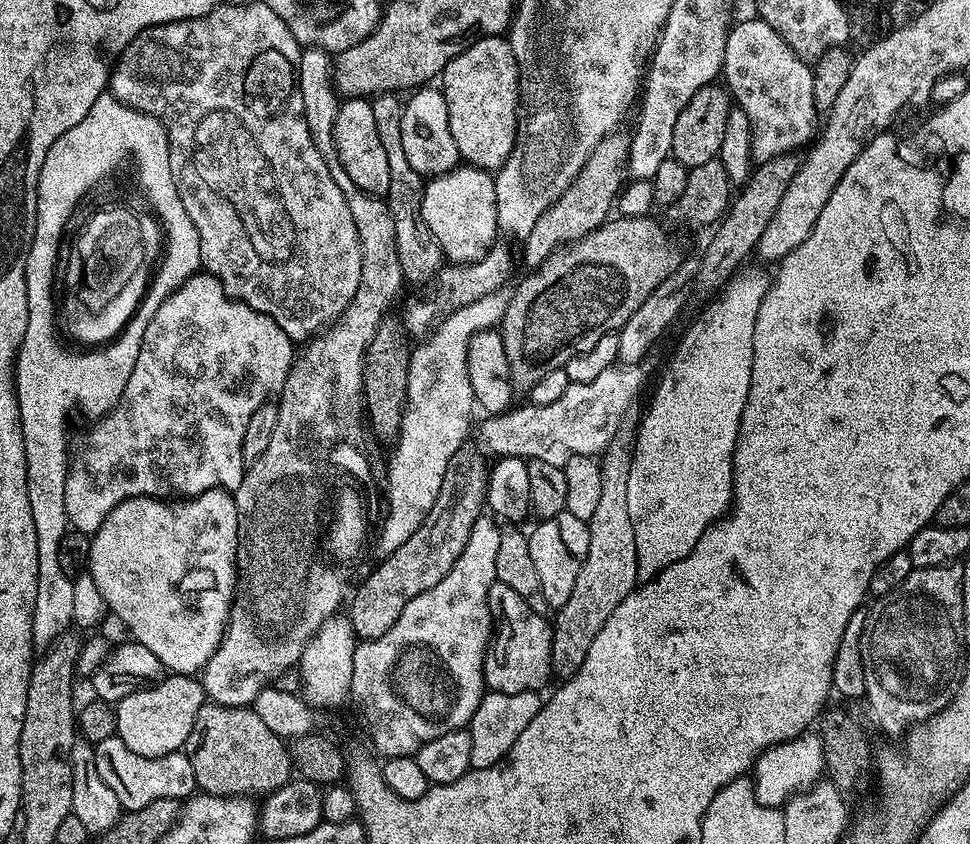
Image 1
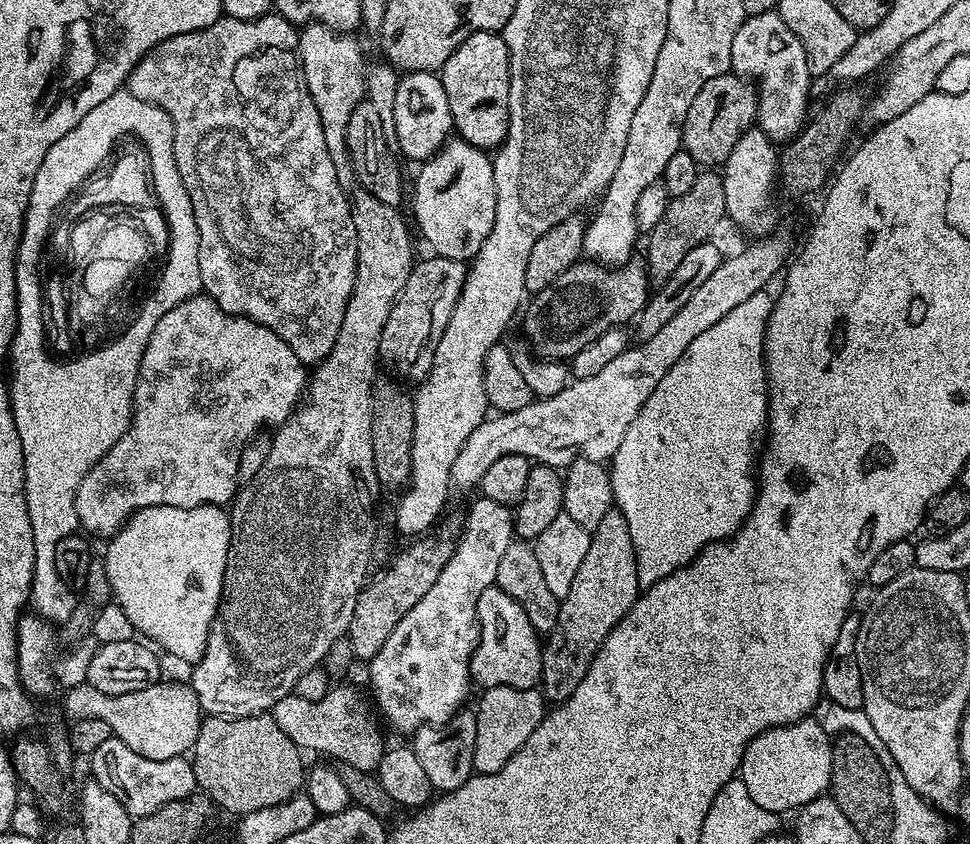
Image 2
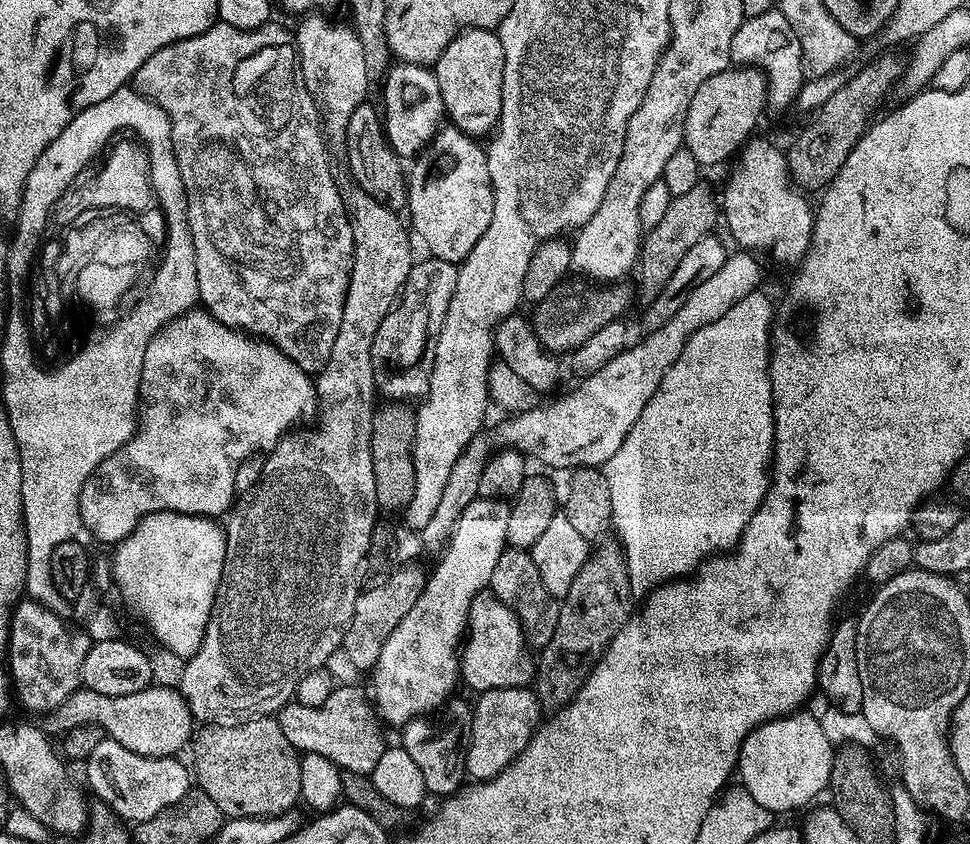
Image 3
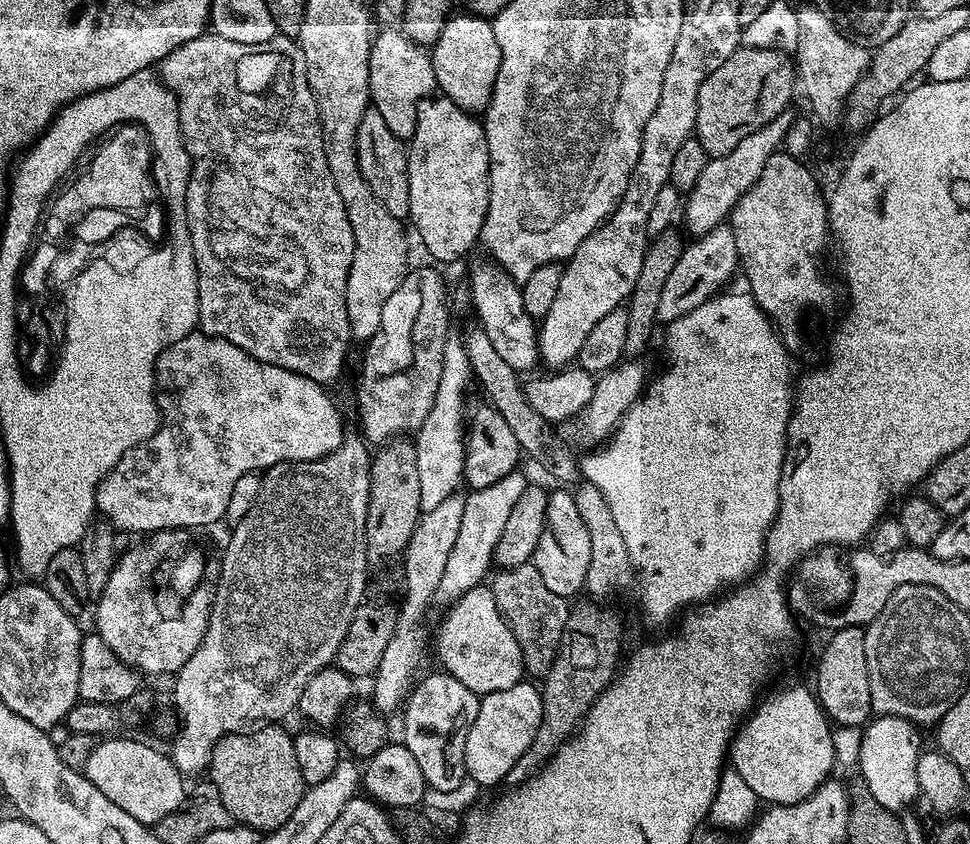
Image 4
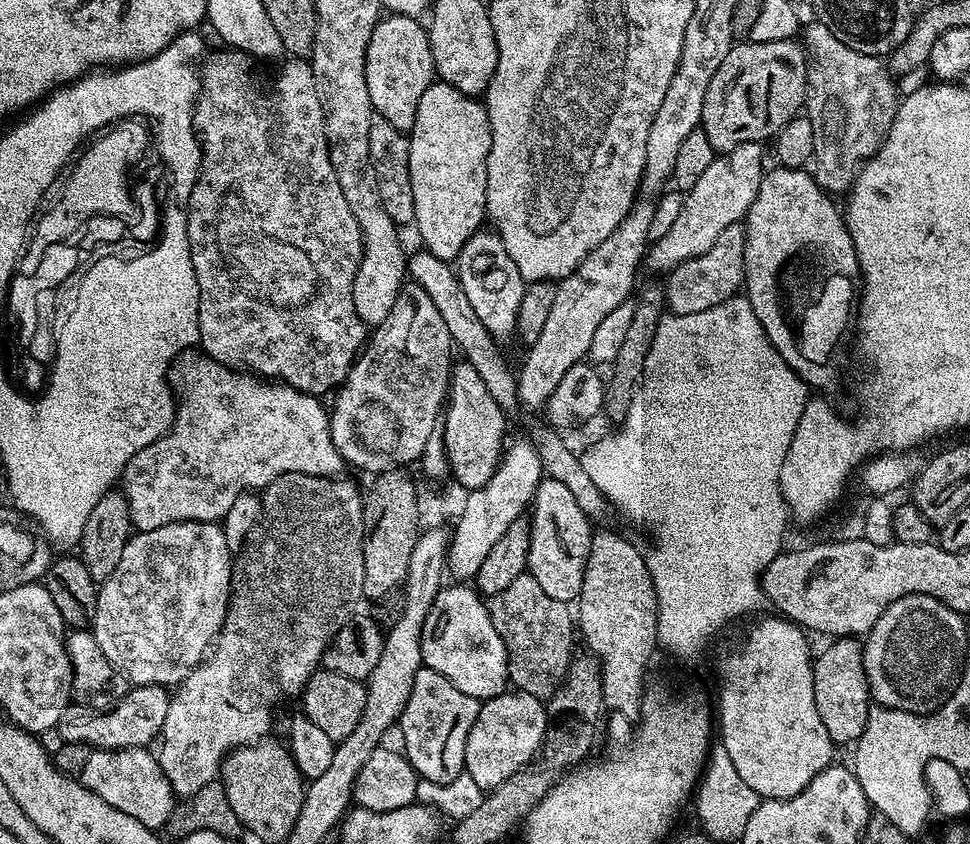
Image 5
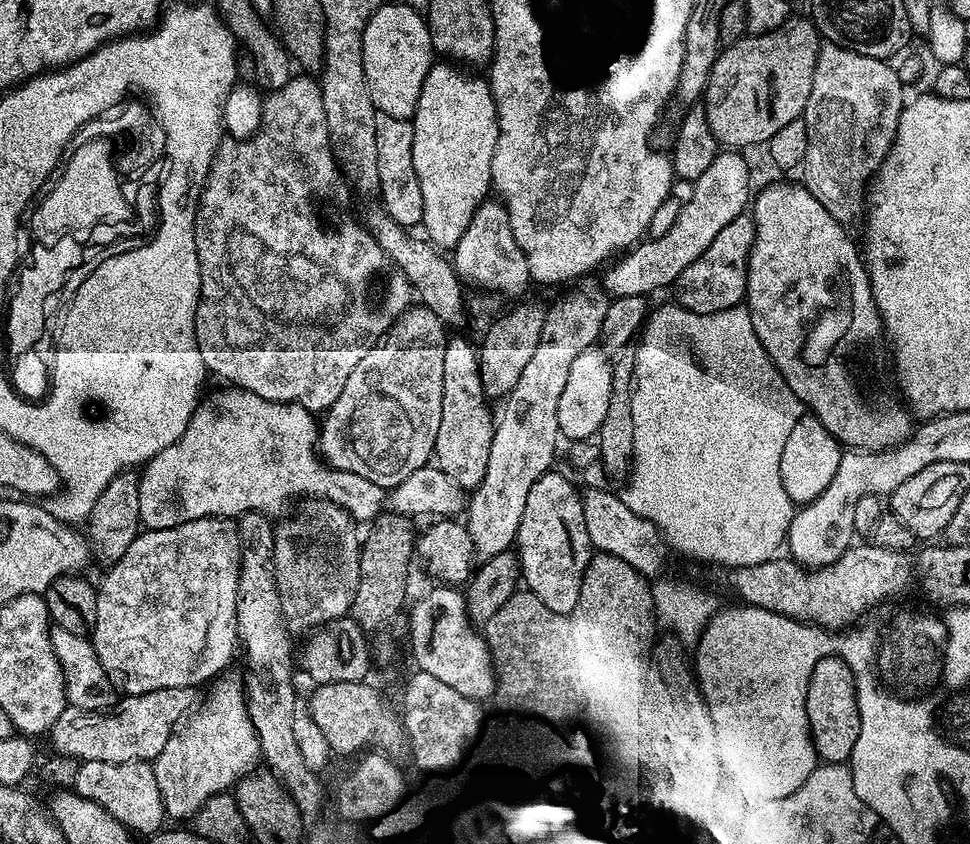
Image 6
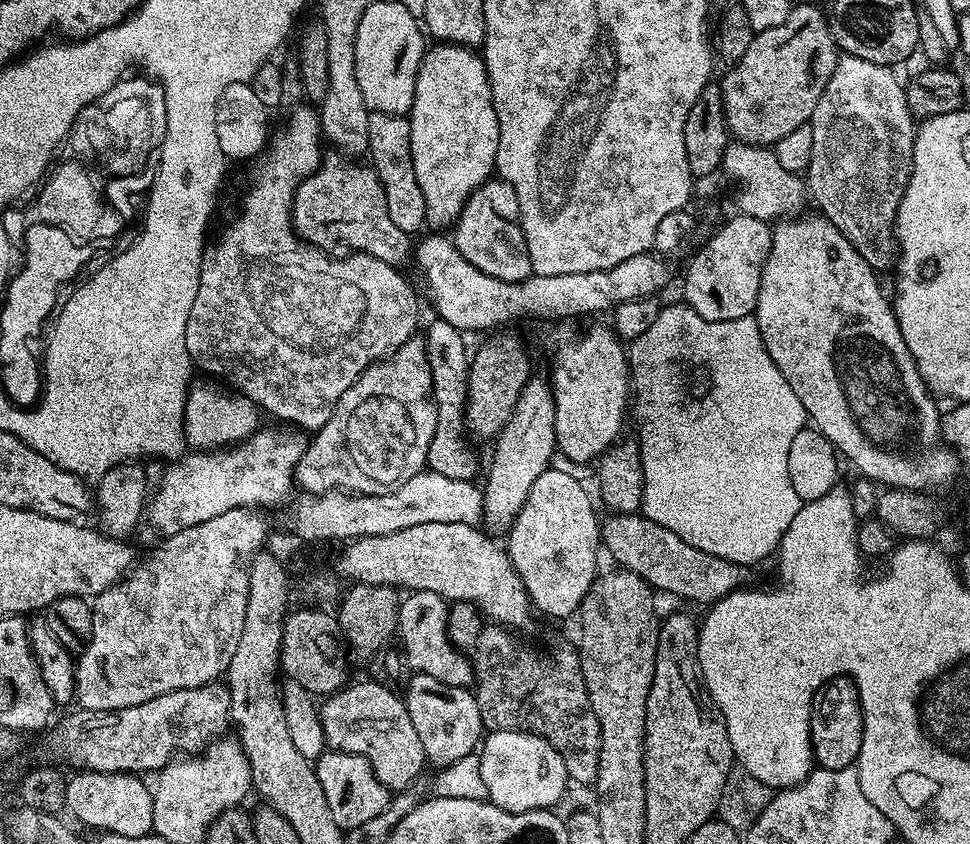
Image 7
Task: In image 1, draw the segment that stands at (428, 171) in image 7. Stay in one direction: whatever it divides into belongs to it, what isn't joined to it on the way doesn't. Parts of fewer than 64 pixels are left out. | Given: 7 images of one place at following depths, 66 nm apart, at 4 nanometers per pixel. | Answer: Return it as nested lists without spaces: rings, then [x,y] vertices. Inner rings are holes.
[[[457,166],[424,185],[422,218],[443,255],[453,264],[478,262],[497,243],[496,182],[491,171],[475,166]]]

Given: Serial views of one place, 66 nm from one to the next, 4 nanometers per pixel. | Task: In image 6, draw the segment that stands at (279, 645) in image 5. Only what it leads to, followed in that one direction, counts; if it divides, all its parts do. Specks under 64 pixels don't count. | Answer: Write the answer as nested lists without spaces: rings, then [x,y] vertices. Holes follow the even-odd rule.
[[[317,499],[297,514],[293,520],[275,529],[273,542],[273,574],[276,576],[276,593],[280,599],[280,609],[284,615],[289,633],[307,633],[314,628],[320,628],[331,620],[345,619],[352,611],[354,594],[360,581],[360,550],[361,537],[356,537],[357,525],[348,511],[339,504]],[[221,675],[207,689],[207,691],[209,690],[208,697],[205,700],[203,697],[199,707],[175,731],[172,731],[166,746],[162,746],[162,754],[158,754],[155,760],[151,761],[152,773],[158,782],[158,790],[162,794],[165,817],[172,819],[173,816],[176,820],[185,819],[184,821],[187,821],[196,815],[196,811],[211,796],[216,796],[219,792],[228,792],[236,781],[253,771],[257,765],[256,760],[258,762],[261,759],[256,731],[248,717],[243,683],[237,677],[235,680],[234,677],[228,675]]]

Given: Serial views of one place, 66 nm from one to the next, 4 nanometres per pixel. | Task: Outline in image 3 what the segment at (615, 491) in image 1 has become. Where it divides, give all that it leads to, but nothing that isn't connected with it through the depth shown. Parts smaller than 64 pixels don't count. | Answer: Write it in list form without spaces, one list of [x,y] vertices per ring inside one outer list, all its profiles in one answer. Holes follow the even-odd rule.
[[[619,547],[604,548],[601,552],[593,551],[588,561],[582,566],[574,586],[562,598],[558,614],[558,630],[554,638],[542,649],[538,663],[534,668],[534,691],[541,709],[555,714],[567,707],[596,663],[608,649],[608,643],[626,626],[634,614],[634,597],[628,581],[628,568],[624,564],[624,554]]]

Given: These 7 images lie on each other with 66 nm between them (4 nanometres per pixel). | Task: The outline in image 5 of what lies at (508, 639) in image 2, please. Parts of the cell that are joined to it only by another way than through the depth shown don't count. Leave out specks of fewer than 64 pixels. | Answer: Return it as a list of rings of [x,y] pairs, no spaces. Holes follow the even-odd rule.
[[[464,582],[449,583],[441,588],[440,593],[434,598],[432,611],[428,613],[424,623],[422,658],[424,659],[423,667],[442,674],[442,678],[454,682],[454,686],[458,686],[458,690],[462,690],[462,694],[470,694],[470,698],[481,702],[502,694],[510,684],[508,651],[498,630],[494,630],[491,607],[485,603],[475,587]]]

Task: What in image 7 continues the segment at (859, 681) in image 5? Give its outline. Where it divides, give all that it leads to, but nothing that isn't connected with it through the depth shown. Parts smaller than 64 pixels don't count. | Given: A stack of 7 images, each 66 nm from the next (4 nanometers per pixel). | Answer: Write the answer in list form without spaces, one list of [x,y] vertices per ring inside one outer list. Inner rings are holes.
[[[833,676],[812,698],[812,759],[826,770],[842,770],[855,765],[862,750],[864,715],[860,709],[860,692],[849,677]]]

